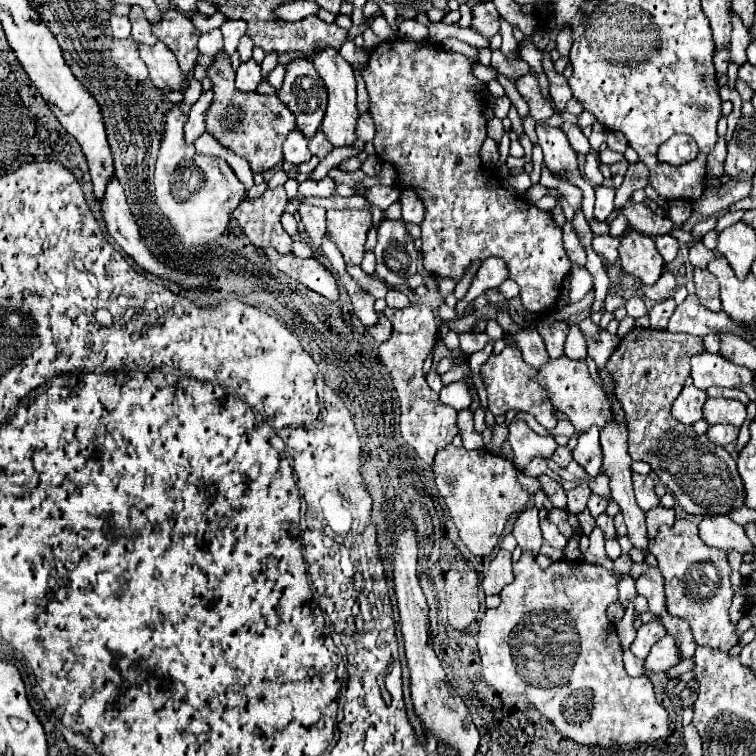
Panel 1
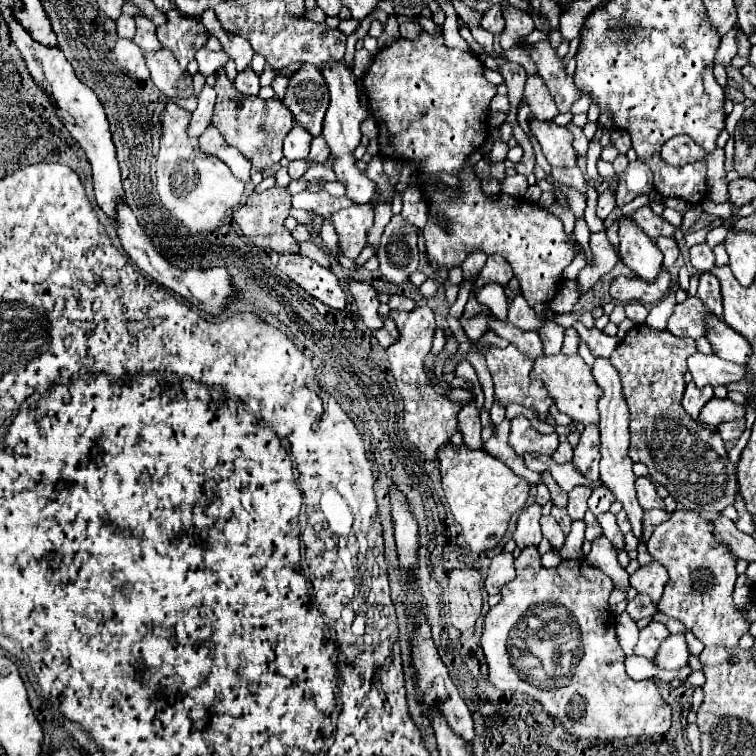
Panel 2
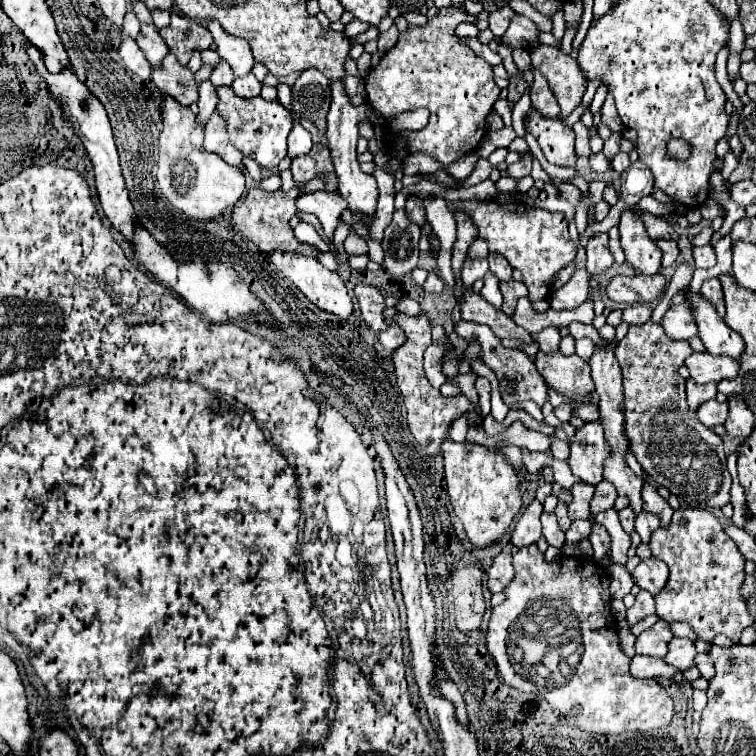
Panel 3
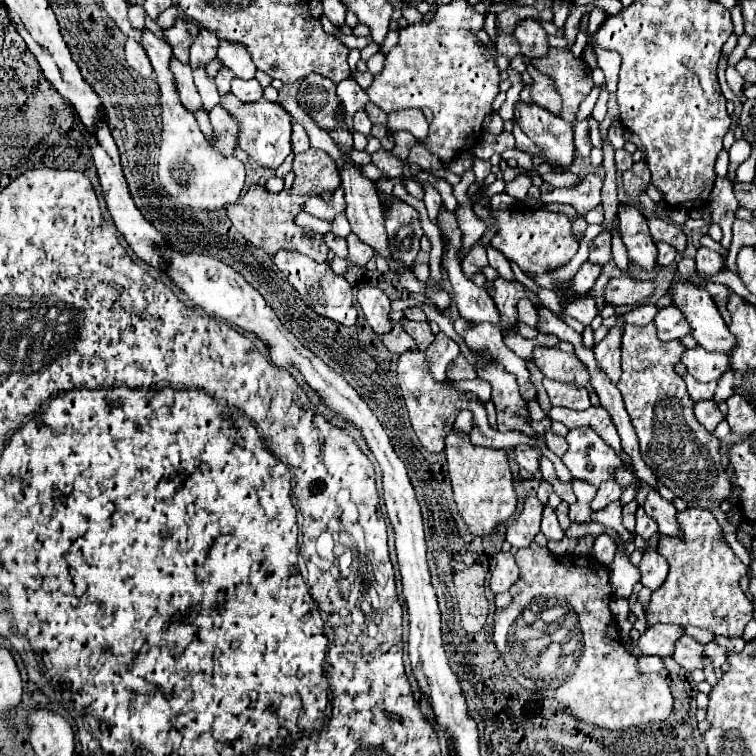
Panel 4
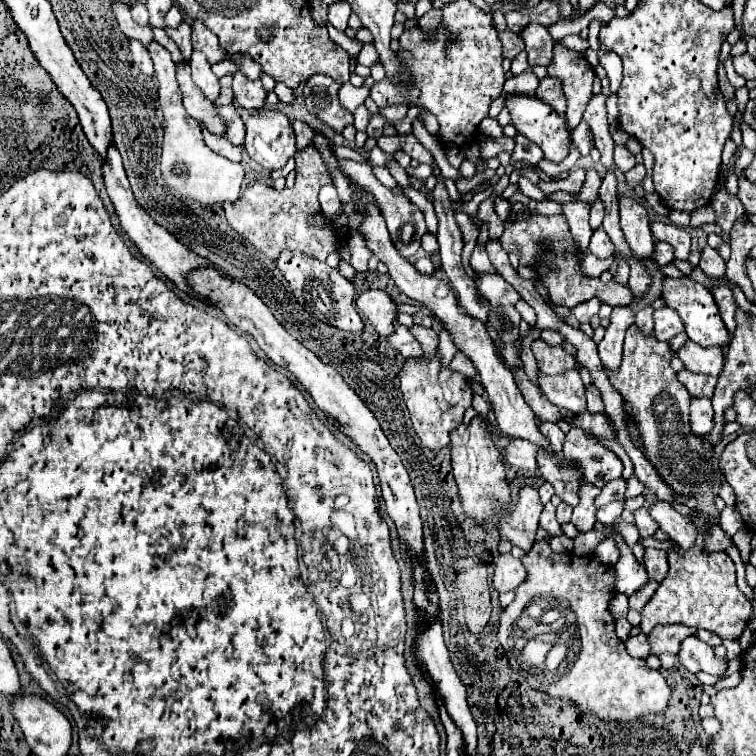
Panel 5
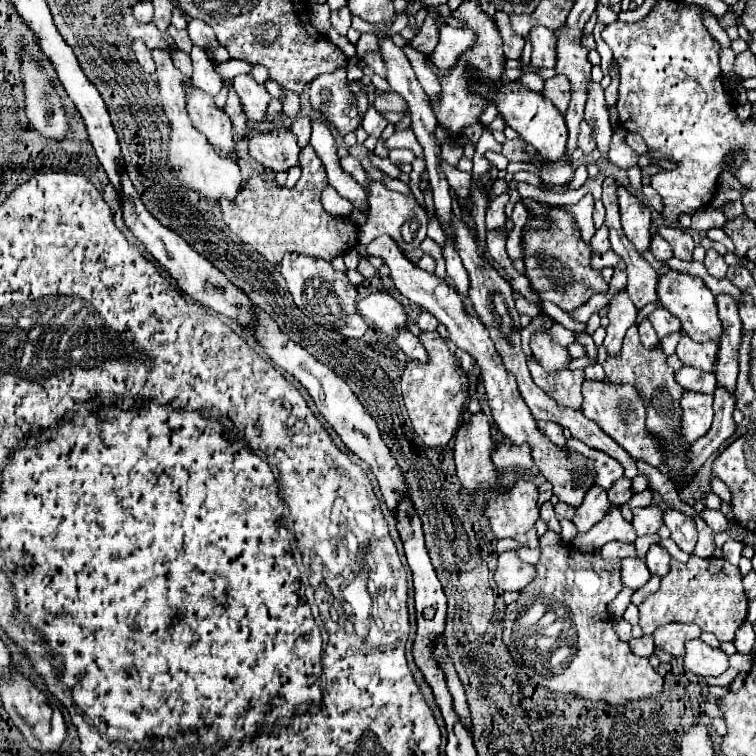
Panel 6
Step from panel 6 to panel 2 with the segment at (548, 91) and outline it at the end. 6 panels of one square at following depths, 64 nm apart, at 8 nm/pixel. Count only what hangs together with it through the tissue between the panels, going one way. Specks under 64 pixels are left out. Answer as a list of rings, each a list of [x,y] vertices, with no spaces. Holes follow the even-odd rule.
[[[528,76],[524,84],[524,100],[532,110],[532,118],[536,120],[552,120],[558,114],[558,108],[544,84],[544,80],[536,76]]]

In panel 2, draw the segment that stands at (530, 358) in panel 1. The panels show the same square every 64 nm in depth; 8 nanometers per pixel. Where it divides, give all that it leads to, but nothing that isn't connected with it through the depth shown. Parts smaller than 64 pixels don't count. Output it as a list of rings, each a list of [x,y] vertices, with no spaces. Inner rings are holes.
[[[490,314],[490,330],[494,330],[500,338],[506,338],[510,344],[514,344],[522,354],[526,354],[532,360],[544,356],[542,340],[540,340],[538,332],[526,332],[526,330],[520,330],[516,326],[508,324],[508,322],[504,324],[492,314]]]

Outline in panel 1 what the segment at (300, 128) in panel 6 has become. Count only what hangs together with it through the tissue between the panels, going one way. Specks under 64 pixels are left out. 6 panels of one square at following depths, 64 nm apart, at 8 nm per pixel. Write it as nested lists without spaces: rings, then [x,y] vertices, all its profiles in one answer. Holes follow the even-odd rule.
[[[292,130],[284,142],[284,160],[292,164],[302,164],[312,158],[308,150],[308,138],[302,136],[298,130]]]

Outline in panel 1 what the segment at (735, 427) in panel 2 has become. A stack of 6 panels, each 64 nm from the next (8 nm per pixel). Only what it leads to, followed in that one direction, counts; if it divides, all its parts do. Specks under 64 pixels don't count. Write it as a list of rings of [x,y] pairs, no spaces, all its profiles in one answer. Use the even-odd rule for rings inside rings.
[[[716,424],[716,426],[710,426],[706,430],[706,436],[714,446],[728,446],[738,438],[738,430],[740,428],[732,426],[732,424],[726,424],[726,426],[724,424]]]

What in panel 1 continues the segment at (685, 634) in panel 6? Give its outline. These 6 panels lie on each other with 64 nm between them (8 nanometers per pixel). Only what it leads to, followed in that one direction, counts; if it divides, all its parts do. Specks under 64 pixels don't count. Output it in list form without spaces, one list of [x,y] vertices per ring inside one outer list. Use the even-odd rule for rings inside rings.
[[[658,620],[642,624],[636,632],[636,640],[632,642],[632,654],[636,658],[644,660],[646,654],[650,652],[650,648],[652,648],[652,644],[658,642],[662,636],[666,636],[666,630],[664,630],[664,626],[660,626]]]

